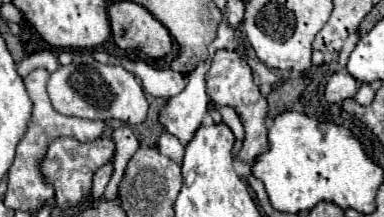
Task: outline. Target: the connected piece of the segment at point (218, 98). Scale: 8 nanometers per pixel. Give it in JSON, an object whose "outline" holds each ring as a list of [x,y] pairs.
{"outline":[[[216,51],[214,57],[212,57],[212,65],[206,73],[206,93],[210,97],[210,101],[220,109],[224,105],[232,107],[240,121],[242,121],[242,127],[244,127],[244,141],[242,141],[242,149],[236,153],[236,161],[242,161],[242,163],[248,163],[248,165],[254,165],[256,157],[260,153],[264,153],[268,149],[268,129],[266,129],[266,113],[268,113],[268,103],[266,99],[260,95],[258,91],[258,85],[254,83],[254,77],[252,77],[252,71],[250,67],[240,59],[240,53],[238,51]]]}

